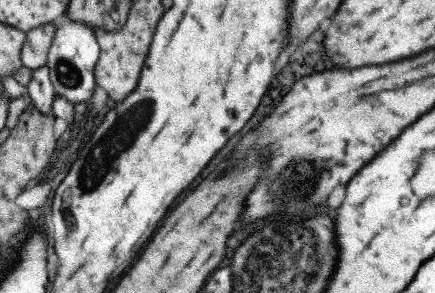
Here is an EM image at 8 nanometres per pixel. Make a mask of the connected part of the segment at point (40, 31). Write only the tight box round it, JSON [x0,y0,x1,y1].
[19,24,56,70]

